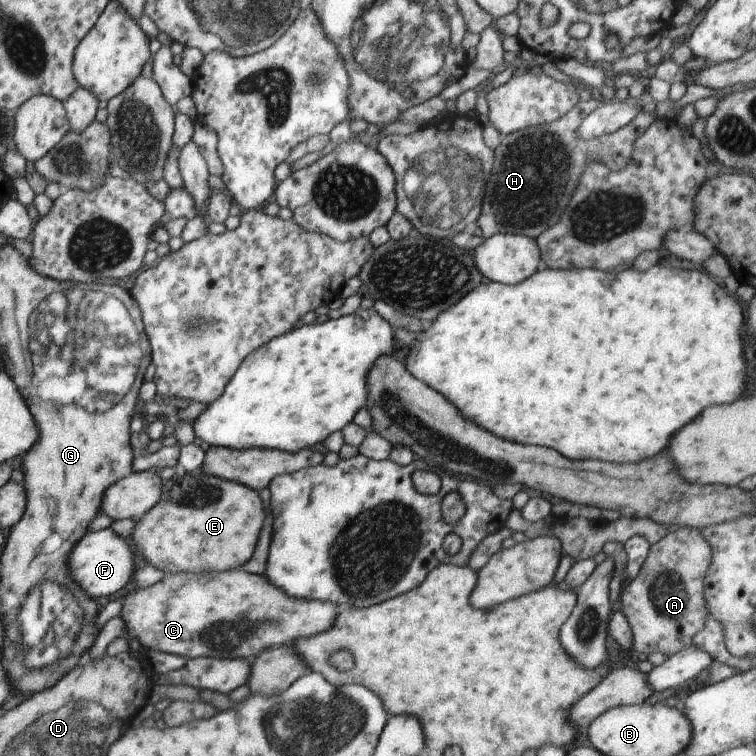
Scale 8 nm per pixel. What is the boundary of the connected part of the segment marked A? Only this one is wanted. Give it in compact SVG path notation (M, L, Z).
M675 526L661 540L650 546L649 556L637 576L625 581L626 587L621 592L618 604L631 627L633 649L642 657L656 652L668 656L677 654L690 647L693 637L703 630L705 621L709 618L703 598L703 581L711 559L711 549L700 529Z

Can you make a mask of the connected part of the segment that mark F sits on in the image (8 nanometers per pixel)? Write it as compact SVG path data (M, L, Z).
M111 528L87 532L75 547L72 548L68 570L78 582L81 590L92 598L112 596L127 586L134 574L134 560L132 550L123 537L117 536Z

